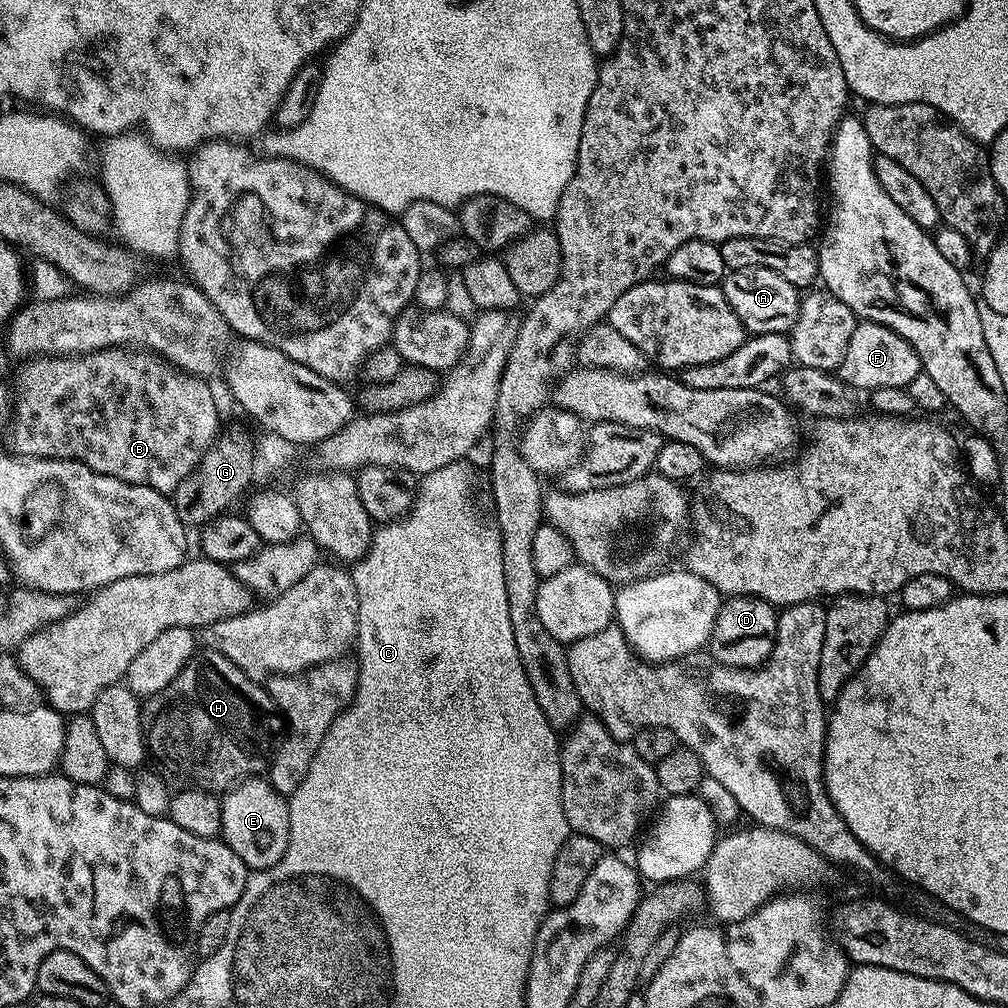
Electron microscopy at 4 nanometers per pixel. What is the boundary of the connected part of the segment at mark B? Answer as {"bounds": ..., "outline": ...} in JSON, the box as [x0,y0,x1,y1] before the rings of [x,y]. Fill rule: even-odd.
{"bounds":[6,348,220,494],"outline":[[[103,348],[85,356],[34,356],[23,361],[16,372],[14,399],[11,401],[11,417],[7,426],[6,438],[13,453],[17,456],[37,456],[55,460],[77,460],[98,474],[118,478],[127,484],[150,486],[154,490],[171,494],[187,476],[200,465],[200,459],[208,453],[208,447],[216,441],[220,428],[220,412],[216,409],[216,396],[207,379],[189,376],[186,372],[160,359],[159,356],[143,350],[130,348]]]}

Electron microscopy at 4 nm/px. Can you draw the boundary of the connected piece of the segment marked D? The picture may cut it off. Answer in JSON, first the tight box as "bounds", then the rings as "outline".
{"bounds":[706,596,777,668],"outline":[[[730,596],[721,603],[714,630],[706,645],[708,655],[722,666],[758,668],[768,660],[776,641],[777,609],[757,596]]]}

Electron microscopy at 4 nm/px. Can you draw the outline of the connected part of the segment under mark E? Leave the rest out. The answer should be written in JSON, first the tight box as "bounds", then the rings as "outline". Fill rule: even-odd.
{"bounds":[222,778,290,870],"outline":[[[244,778],[223,793],[222,826],[224,843],[242,858],[249,870],[272,868],[283,858],[290,842],[290,814],[285,796],[264,778]]]}

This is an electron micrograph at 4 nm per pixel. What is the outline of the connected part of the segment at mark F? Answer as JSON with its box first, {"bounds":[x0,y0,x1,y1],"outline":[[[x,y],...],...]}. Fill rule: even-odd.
{"bounds":[838,320,921,389],"outline":[[[869,320],[857,323],[850,346],[842,358],[838,375],[849,389],[900,388],[907,389],[921,371],[918,354],[894,330]]]}

